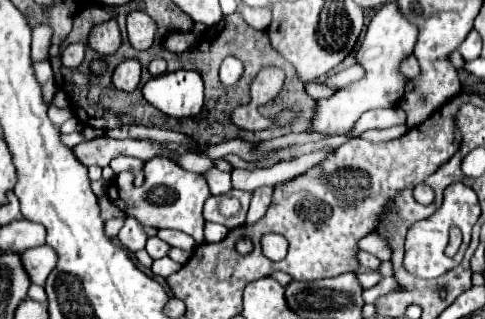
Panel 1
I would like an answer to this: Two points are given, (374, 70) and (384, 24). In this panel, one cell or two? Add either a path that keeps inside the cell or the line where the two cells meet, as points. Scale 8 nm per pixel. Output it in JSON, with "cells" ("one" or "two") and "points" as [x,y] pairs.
{"cells":"one","points":[[384,57]]}

